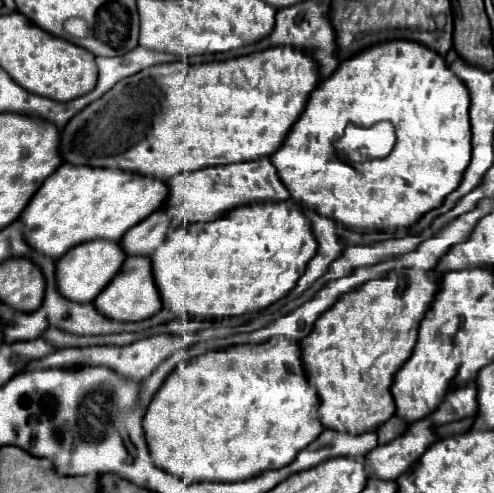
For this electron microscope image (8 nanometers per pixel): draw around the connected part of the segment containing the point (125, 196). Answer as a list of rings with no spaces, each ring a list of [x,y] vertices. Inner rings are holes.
[[[60,165],[34,193],[18,221],[24,225],[26,243],[46,257],[58,259],[72,247],[96,239],[118,241],[126,229],[154,213],[166,199],[166,183],[146,181],[146,177],[134,177],[134,173],[118,173],[118,169],[78,169],[76,165]]]

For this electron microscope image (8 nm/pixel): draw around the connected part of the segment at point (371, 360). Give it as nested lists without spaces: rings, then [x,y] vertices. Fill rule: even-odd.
[[[402,269],[388,273],[386,279],[368,281],[356,291],[342,295],[336,305],[332,305],[320,319],[314,323],[314,331],[304,337],[300,343],[302,349],[302,365],[310,385],[316,389],[320,405],[316,411],[318,421],[324,429],[362,435],[376,431],[382,423],[386,423],[394,415],[394,399],[390,395],[390,385],[394,373],[402,367],[402,363],[410,357],[412,347],[416,343],[418,325],[438,289],[438,275],[434,271],[412,271]]]

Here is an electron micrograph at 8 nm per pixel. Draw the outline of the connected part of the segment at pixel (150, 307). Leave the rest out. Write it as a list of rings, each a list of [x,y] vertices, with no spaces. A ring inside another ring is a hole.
[[[128,257],[116,277],[100,291],[100,295],[94,299],[94,307],[106,315],[112,321],[144,321],[152,315],[156,315],[162,309],[156,285],[152,281],[150,273],[150,259],[148,257]]]

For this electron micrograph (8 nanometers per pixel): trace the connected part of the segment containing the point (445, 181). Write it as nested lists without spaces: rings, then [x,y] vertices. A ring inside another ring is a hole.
[[[412,41],[374,45],[374,49],[366,49],[366,53],[358,53],[358,57],[344,61],[334,75],[310,93],[306,109],[292,125],[278,151],[270,155],[270,161],[296,203],[316,211],[322,217],[334,219],[348,231],[374,233],[394,227],[408,227],[428,211],[440,207],[444,197],[460,185],[472,151],[468,107],[470,93],[466,85],[450,73],[444,57],[438,57],[438,53],[430,53],[430,49],[422,49],[422,45],[414,45]],[[380,121],[390,121],[396,131],[396,145],[390,155],[358,163],[358,169],[350,163],[340,163],[336,141],[342,137],[342,129],[348,123],[374,125]]]

